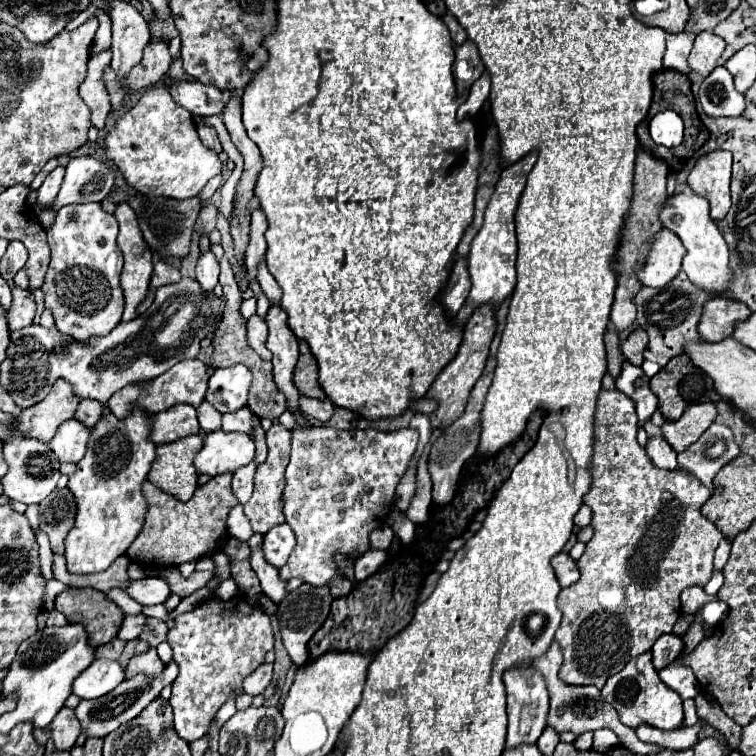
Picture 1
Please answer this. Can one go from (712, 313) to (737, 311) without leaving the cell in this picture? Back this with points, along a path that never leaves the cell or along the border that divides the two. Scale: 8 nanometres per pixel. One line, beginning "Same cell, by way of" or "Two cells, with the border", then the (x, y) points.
Same cell, by way of (724, 318)

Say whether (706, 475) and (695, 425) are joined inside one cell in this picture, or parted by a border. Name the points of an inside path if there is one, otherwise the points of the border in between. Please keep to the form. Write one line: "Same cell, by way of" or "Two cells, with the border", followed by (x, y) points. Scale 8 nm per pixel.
Two cells, with the border (678, 453), (684, 452), (691, 444), (697, 442), (701, 434), (716, 421)

